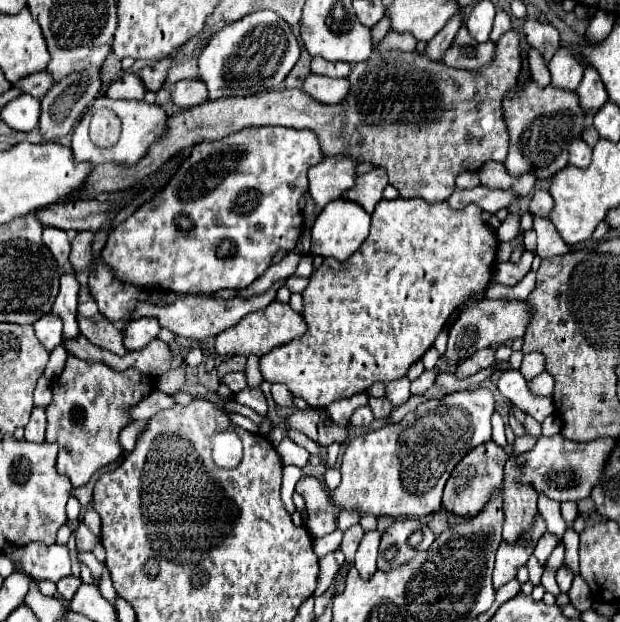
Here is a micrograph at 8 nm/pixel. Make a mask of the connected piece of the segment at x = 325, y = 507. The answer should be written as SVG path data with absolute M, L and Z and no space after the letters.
M304 475L296 483L296 491L304 497L310 521L314 521L306 525L308 531L314 535L332 533L336 529L336 509L328 499L328 493L322 487L322 483L316 477Z

